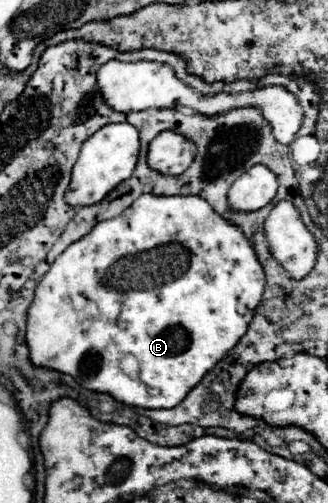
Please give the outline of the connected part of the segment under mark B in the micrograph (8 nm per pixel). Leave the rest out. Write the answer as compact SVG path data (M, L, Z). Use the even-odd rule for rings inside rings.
M141 194L123 214L99 222L87 236L73 242L51 266L51 270L43 276L37 286L35 300L29 308L27 318L27 344L31 352L31 362L35 366L47 366L65 374L71 374L83 388L95 392L109 392L115 400L125 402L129 406L139 408L173 408L177 406L199 382L201 378L241 340L247 332L247 326L257 310L265 286L265 272L263 264L259 262L251 240L243 234L237 224L231 224L221 214L217 214L209 202L197 194L189 196L155 196L155 194ZM132 355L139 362L139 376L132 378L125 376L120 367L121 360Z

